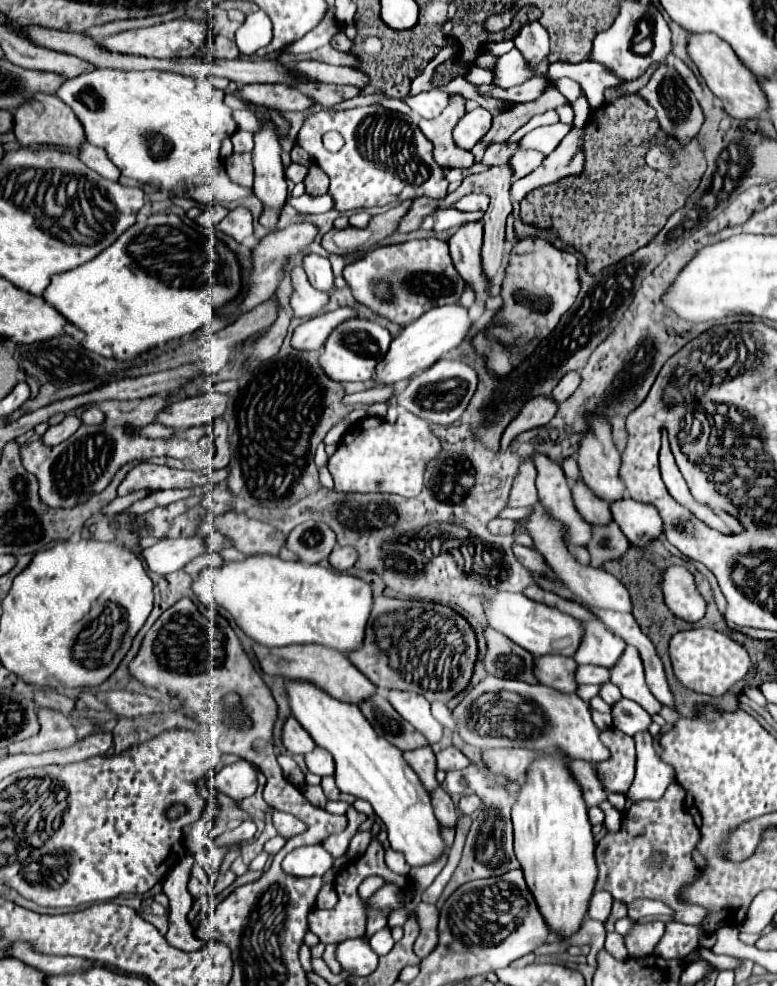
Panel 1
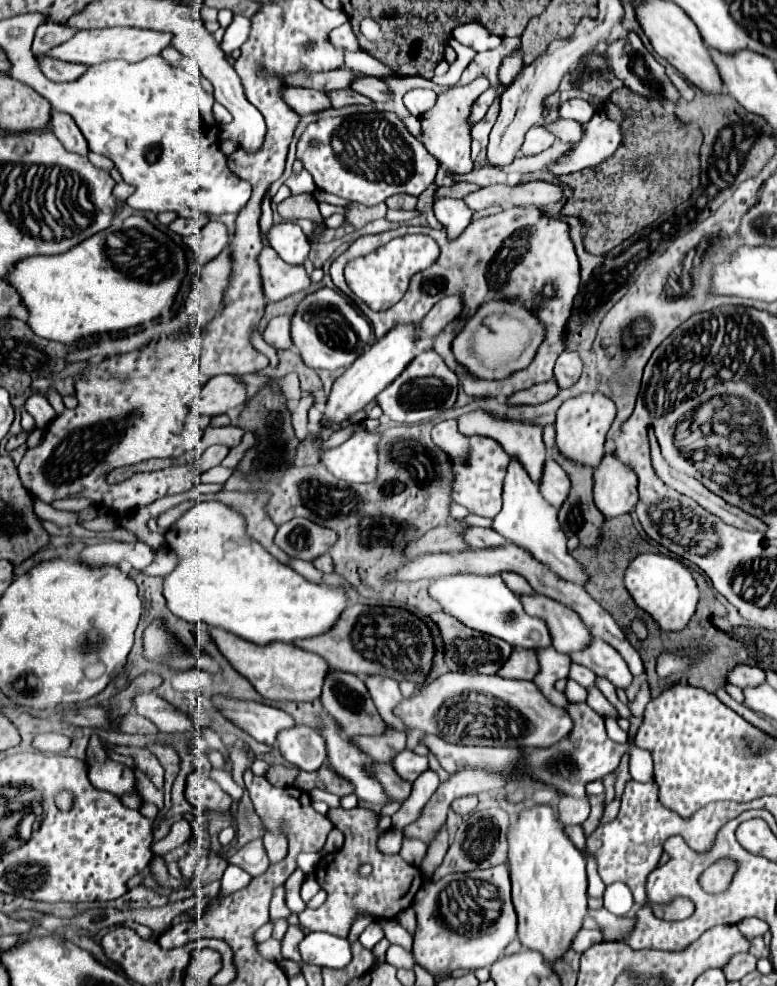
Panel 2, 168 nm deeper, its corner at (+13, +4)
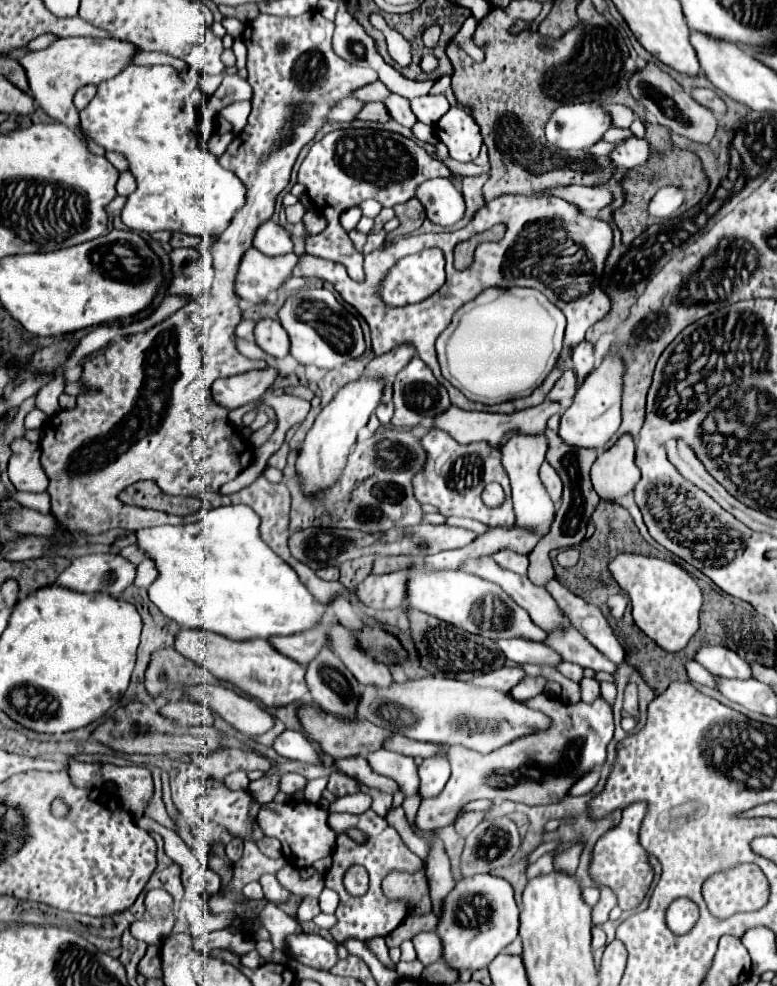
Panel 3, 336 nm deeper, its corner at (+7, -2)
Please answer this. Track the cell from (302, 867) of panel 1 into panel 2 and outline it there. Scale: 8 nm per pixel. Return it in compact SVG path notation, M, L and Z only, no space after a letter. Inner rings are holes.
M301 853L299 859L297 859L297 865L299 865L305 873L313 873L317 861L319 861L319 855L317 855L317 853Z

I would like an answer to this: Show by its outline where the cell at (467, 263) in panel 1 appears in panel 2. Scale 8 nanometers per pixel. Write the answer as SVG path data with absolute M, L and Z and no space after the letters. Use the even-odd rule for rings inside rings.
M437 199L433 203L433 213L439 223L447 229L449 237L457 237L471 223L471 209L461 199Z

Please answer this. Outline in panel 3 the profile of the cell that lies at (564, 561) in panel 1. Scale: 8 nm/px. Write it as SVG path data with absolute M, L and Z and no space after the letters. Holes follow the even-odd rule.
M513 435L511 441L507 441L501 449L501 455L503 455L501 461L503 461L503 467L507 469L507 475L511 479L511 489L513 489L513 509L515 509L515 523L513 525L521 527L521 529L535 531L541 537L549 533L551 521L555 519L553 501L537 475L541 463L545 461L545 451L547 451L545 435L537 435L537 437Z

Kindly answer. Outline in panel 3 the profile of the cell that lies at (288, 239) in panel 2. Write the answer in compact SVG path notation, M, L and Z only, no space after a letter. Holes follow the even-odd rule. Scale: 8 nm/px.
M265 221L255 233L255 247L265 255L287 255L293 251L291 233L273 221Z

